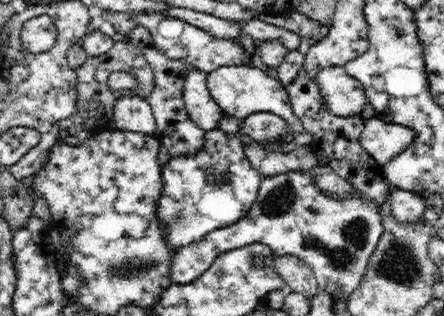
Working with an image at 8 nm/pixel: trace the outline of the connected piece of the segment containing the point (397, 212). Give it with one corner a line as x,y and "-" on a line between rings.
396,188
391,191
388,199
396,222
410,224
410,222
423,220
425,204
418,193

